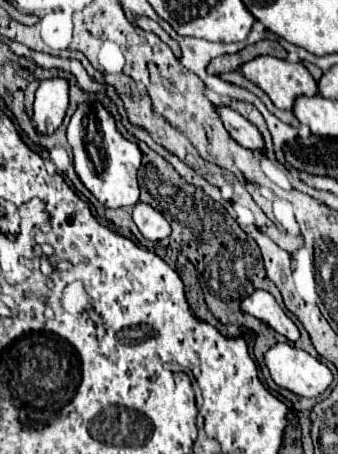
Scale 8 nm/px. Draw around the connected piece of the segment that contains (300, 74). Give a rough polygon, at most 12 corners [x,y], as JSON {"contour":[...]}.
{"contour":[[274,56],[244,62],[238,72],[262,88],[276,108],[314,96],[304,64]]}

